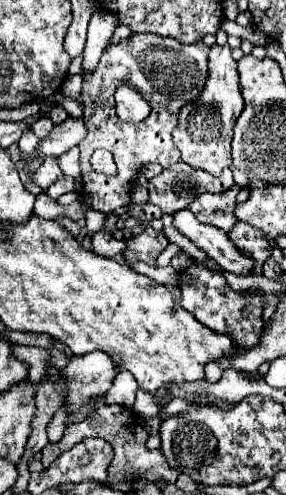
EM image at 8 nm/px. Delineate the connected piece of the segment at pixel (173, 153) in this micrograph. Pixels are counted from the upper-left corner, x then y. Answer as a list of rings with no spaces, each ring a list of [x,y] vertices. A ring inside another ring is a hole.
[[[132,33],[128,39],[122,39],[120,43],[106,45],[96,69],[84,75],[84,119],[88,123],[88,135],[80,143],[80,151],[82,151],[80,161],[82,161],[82,199],[90,209],[108,215],[116,211],[118,207],[128,205],[132,183],[144,165],[158,163],[162,167],[170,167],[176,161],[180,161],[180,151],[172,141],[172,131],[176,127],[176,115],[180,107],[196,99],[200,93],[200,87],[204,87],[206,77],[208,77],[208,53],[210,53],[210,47],[204,41],[186,45],[172,37],[162,37],[154,33]],[[120,85],[142,85],[142,97],[146,97],[146,101],[152,107],[150,115],[142,123],[124,123],[116,117],[114,93]],[[96,149],[108,149],[114,155],[114,163],[118,167],[116,175],[100,175],[92,169],[90,157]]]

